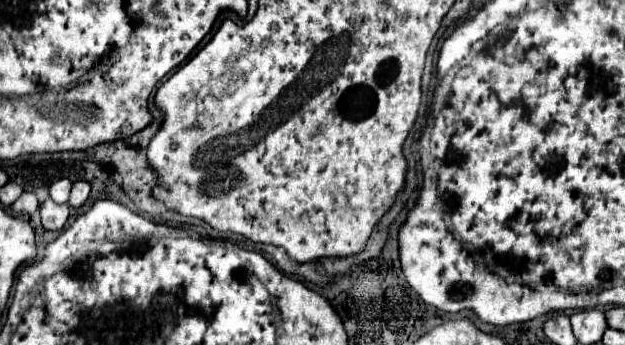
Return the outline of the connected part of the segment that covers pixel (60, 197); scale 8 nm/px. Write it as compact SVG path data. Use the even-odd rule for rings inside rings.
M60 178L60 180L56 180L56 182L50 186L50 198L52 198L56 204L64 204L64 202L68 202L70 188L72 188L72 182L70 182L68 178Z

